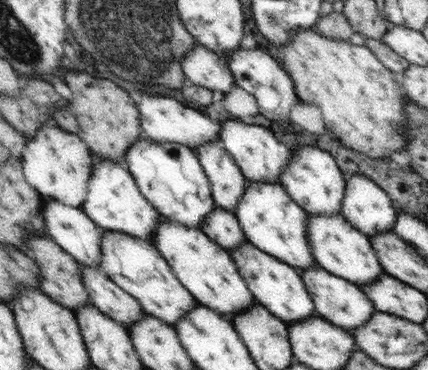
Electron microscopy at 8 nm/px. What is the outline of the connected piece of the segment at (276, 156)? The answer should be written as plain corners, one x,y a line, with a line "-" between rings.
227,118
221,122
221,130
219,131
219,140
228,151
228,154
235,160
236,165
240,167
245,176
251,182
266,182
280,184
280,174
283,167
287,166
289,158
291,158
291,148
286,142
275,137
276,134
264,127
263,125
250,125
244,123
239,118

